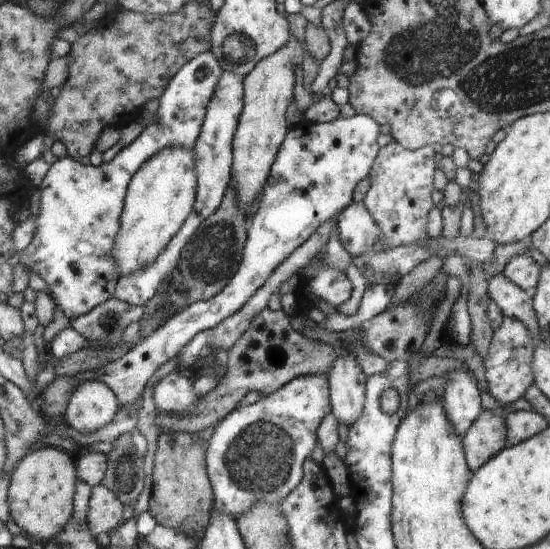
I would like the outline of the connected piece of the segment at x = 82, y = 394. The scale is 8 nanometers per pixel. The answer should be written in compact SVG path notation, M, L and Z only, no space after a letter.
M99 379L85 381L69 403L67 423L84 433L107 427L122 407L114 389Z

